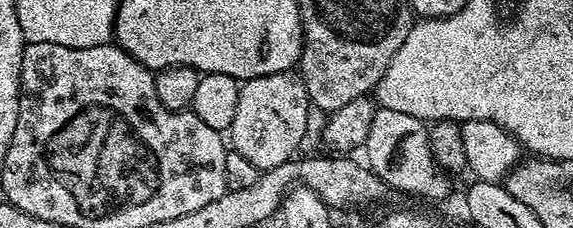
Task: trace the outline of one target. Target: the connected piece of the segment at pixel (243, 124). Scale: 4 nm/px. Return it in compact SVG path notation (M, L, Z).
M297 73L245 79L240 85L236 117L232 119L228 131L229 145L233 153L256 164L259 172L275 170L299 153L298 145L305 140L306 129L310 126L310 114L312 115L312 103L306 86Z

